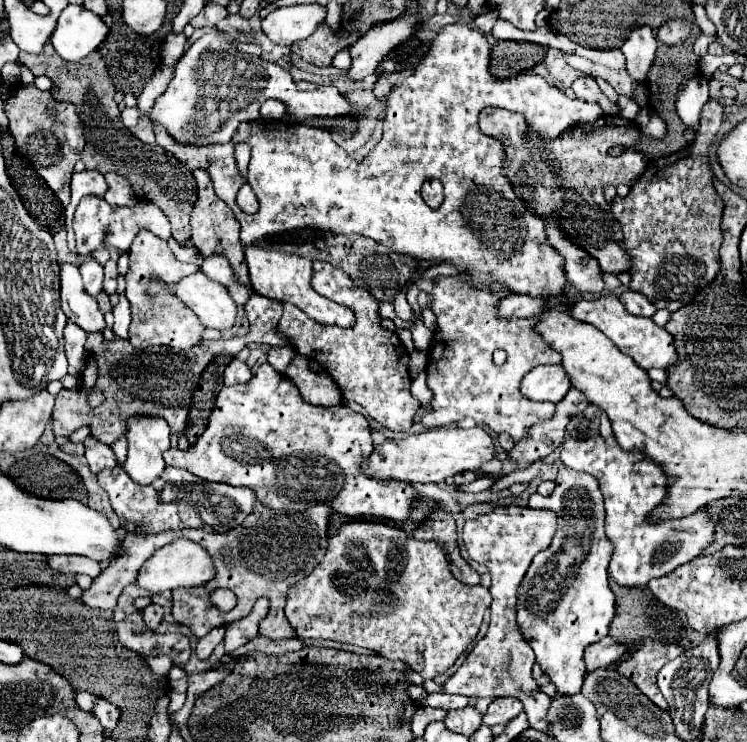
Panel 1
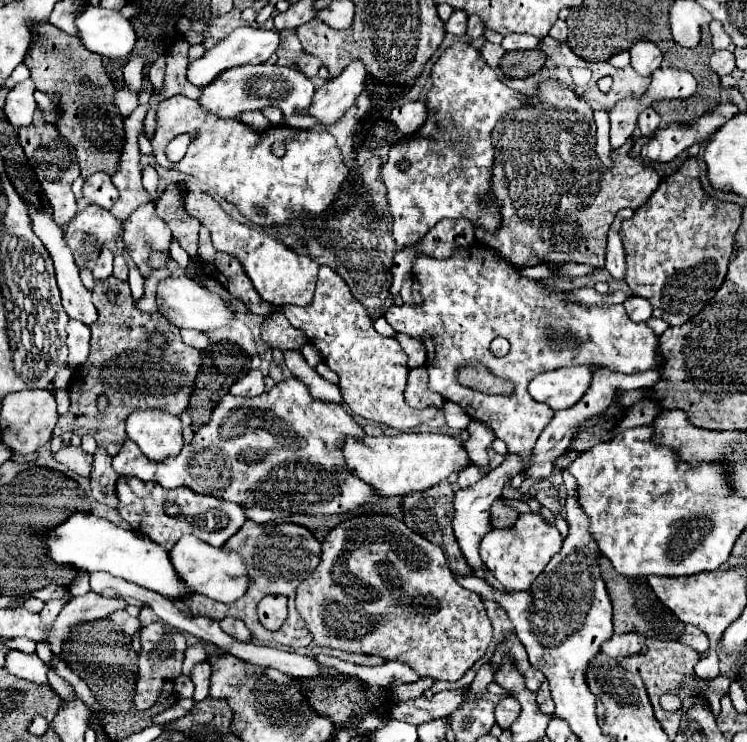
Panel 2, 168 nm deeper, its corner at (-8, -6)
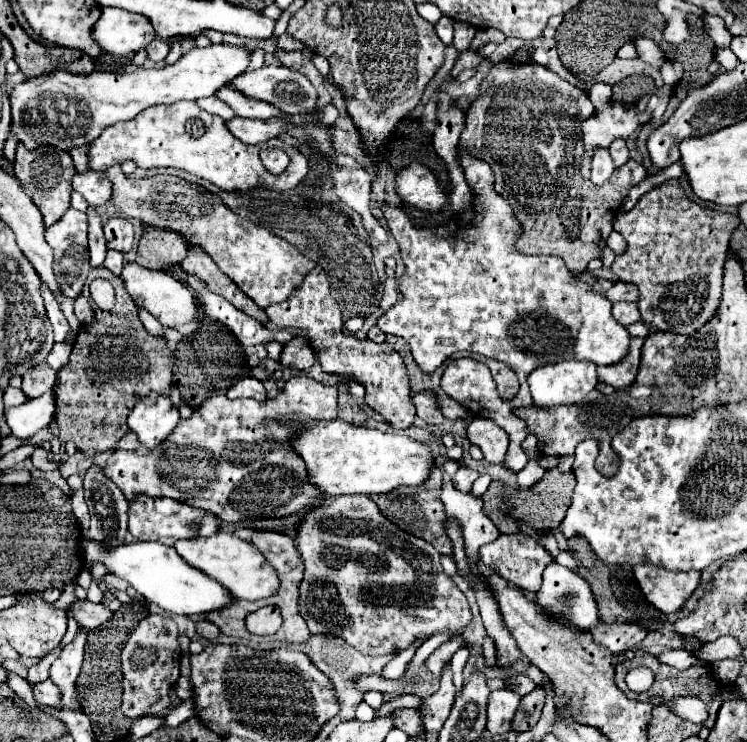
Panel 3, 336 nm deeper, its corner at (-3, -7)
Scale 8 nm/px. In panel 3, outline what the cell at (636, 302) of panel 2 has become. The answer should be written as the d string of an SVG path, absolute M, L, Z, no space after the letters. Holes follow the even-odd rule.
M614 303L612 313L614 313L614 319L616 319L618 323L622 323L624 327L640 321L640 317L642 317L636 303Z

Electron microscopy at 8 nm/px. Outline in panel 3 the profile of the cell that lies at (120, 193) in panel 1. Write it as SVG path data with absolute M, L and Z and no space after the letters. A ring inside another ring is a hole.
M112 165L104 173L112 181L112 205L124 217L142 219L144 225L174 229L186 237L190 245L200 245L214 263L262 309L286 301L314 269L314 261L306 259L296 247L266 227L238 217L216 193L190 183L176 175L156 175L134 179L122 173L120 165Z

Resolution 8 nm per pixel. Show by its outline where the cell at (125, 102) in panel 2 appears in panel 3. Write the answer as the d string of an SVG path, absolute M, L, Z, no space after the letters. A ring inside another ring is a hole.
M222 43L192 49L174 65L166 65L162 69L136 69L132 73L94 71L86 77L54 71L38 79L26 79L24 83L16 85L10 95L12 131L28 149L38 145L54 145L68 151L72 147L92 143L102 129L118 121L128 121L150 105L174 103L182 99L196 101L200 97L214 95L222 85L230 83L236 75L248 69L250 57L252 51L248 47ZM62 99L70 99L70 105L74 105L74 117L68 115L68 107L62 107Z

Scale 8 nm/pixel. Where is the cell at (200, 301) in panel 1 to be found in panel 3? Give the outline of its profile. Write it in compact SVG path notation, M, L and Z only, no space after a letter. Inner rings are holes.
M130 263L122 271L122 279L124 279L126 291L132 295L132 299L138 305L146 307L164 327L180 327L180 325L192 323L198 317L198 299L196 299L194 291L186 283L174 279L172 275L168 275L164 271L142 269L140 265Z

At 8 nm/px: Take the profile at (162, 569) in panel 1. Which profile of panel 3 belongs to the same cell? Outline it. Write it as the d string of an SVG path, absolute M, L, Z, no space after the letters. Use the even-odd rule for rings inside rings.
M216 533L214 537L196 537L196 539L182 539L174 545L176 553L194 569L202 571L210 579L218 581L226 591L230 591L236 599L264 599L278 591L278 575L274 569L264 561L262 553L254 549L248 541L242 541L230 533Z

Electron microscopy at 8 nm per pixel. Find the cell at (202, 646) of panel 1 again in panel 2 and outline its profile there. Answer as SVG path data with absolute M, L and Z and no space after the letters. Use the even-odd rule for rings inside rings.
M207 662L197 664L191 670L191 680L195 682L195 694L193 694L193 702L205 700L209 696L209 676L211 676L211 666Z

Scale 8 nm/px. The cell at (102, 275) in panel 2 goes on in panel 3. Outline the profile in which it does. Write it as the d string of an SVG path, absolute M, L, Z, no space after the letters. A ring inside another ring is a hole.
M88 207L88 221L90 221L90 229L88 229L88 249L90 249L90 265L92 267L102 267L104 259L106 259L106 241L104 241L104 233L102 233L102 219L96 213L94 207Z

